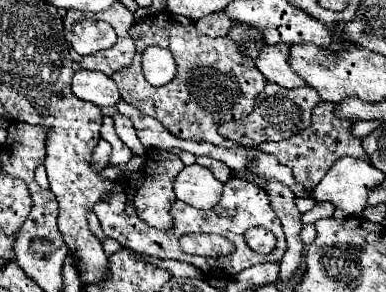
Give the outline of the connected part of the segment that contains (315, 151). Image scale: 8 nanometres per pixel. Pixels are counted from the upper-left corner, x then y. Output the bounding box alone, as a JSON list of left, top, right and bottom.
[257,103,369,191]

